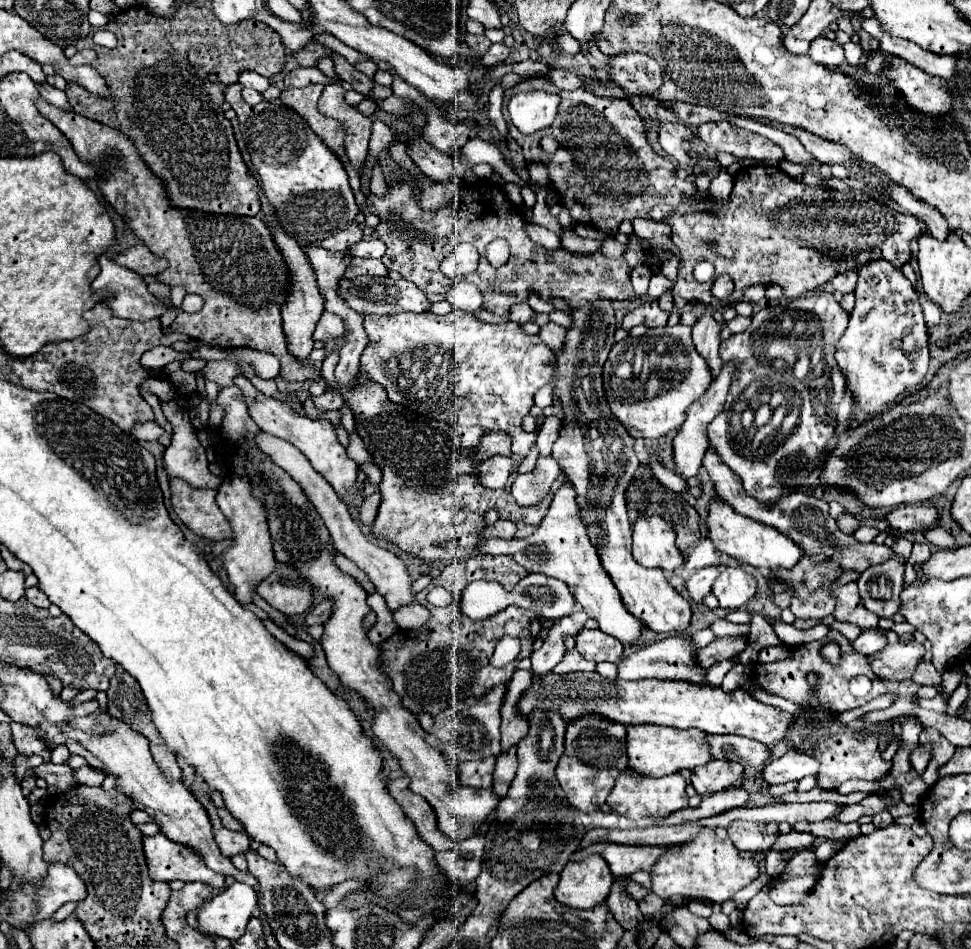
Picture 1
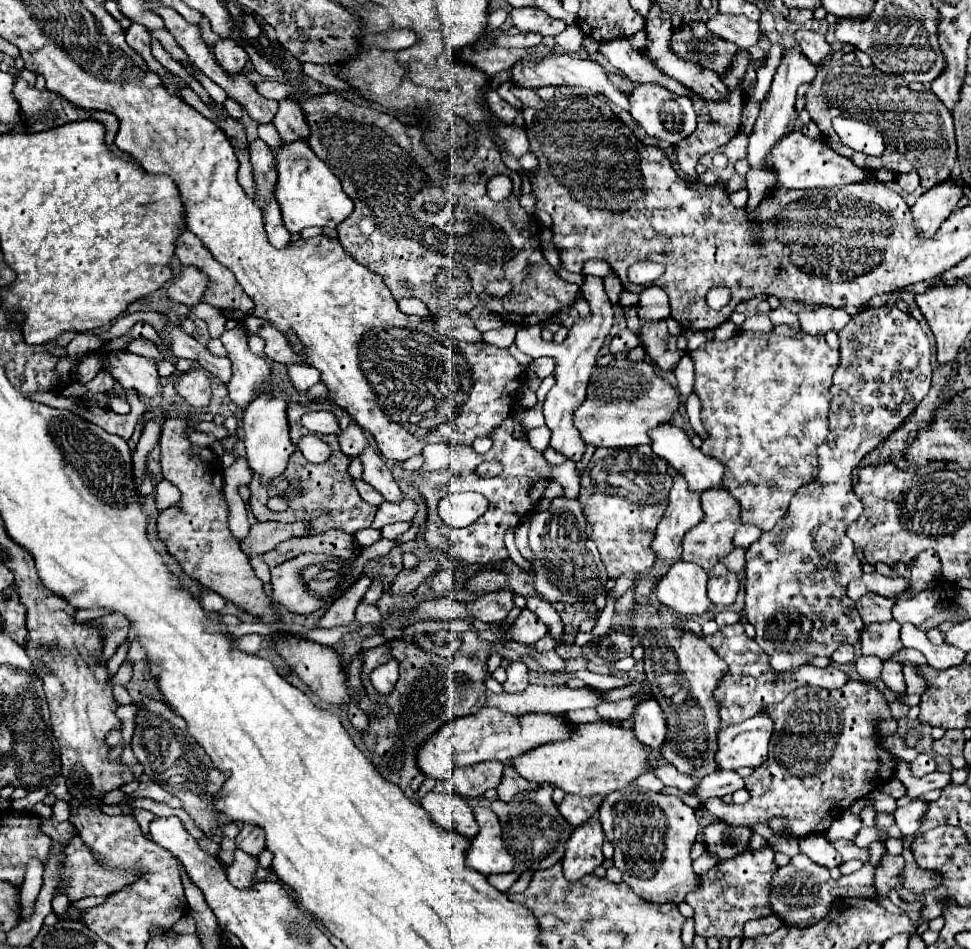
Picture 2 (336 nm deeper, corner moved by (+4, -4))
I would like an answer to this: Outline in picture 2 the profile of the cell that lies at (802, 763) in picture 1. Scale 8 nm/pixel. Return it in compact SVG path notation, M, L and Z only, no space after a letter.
M712 772L710 776L700 780L698 788L698 802L704 802L712 796L726 796L734 794L736 790L744 788L744 778L738 772Z

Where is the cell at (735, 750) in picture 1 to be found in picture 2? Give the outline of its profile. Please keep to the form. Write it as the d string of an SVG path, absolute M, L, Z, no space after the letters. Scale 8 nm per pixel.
M654 698L642 702L634 710L632 720L634 720L632 730L634 730L636 738L642 744L650 746L652 752L658 752L662 748L662 744L666 742L666 734L668 734L666 718L664 718L664 712L662 712L660 704Z

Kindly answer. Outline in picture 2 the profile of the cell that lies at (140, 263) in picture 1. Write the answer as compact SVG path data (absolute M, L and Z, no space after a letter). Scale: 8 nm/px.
M182 266L180 276L168 288L168 298L172 302L194 306L200 302L200 296L204 294L206 284L208 284L208 280L198 268Z

